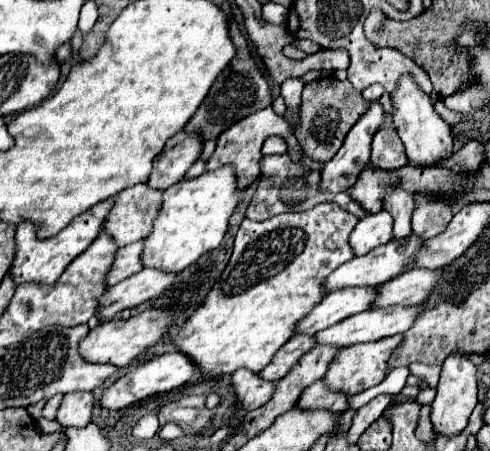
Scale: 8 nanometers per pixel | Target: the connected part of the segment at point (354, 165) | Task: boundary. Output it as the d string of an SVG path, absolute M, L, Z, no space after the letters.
M371 102L369 110L349 130L341 150L323 166L319 188L327 192L347 192L359 172L369 164L371 140L383 122L383 108L379 102Z

